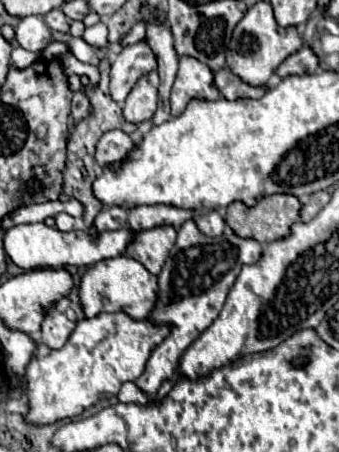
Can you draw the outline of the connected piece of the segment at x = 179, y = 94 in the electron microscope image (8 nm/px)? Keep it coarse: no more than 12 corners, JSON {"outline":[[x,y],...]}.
{"outline":[[181,57],[171,89],[171,115],[195,97],[215,101],[213,71]]}

